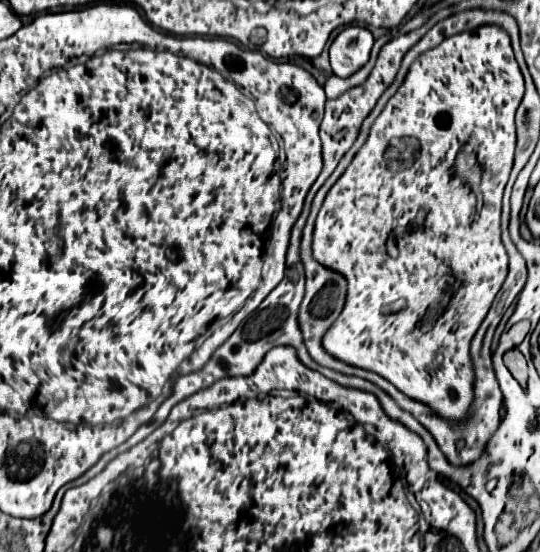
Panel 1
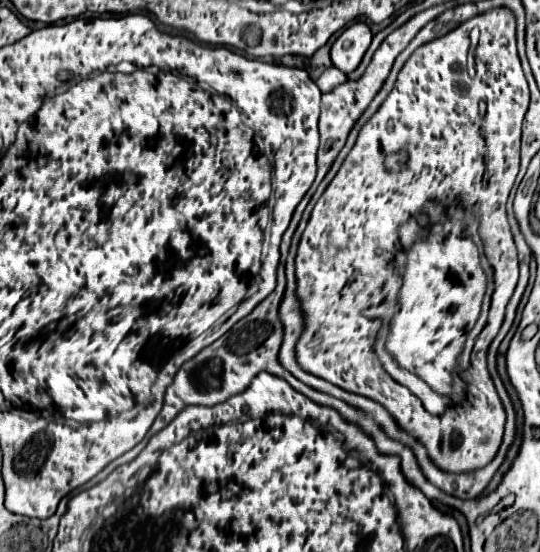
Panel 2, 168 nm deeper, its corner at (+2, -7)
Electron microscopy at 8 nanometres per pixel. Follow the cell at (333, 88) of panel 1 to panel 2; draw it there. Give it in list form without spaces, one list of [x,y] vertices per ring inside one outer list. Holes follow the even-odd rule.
[[[329,67],[327,71],[321,73],[321,77],[317,79],[317,85],[319,85],[319,89],[321,89],[323,93],[327,93],[327,91],[331,91],[333,87],[345,83],[347,79],[349,79],[349,77],[347,77],[343,71],[337,71],[337,67]]]

